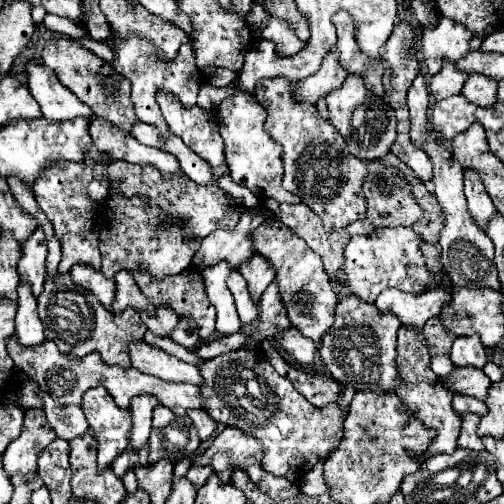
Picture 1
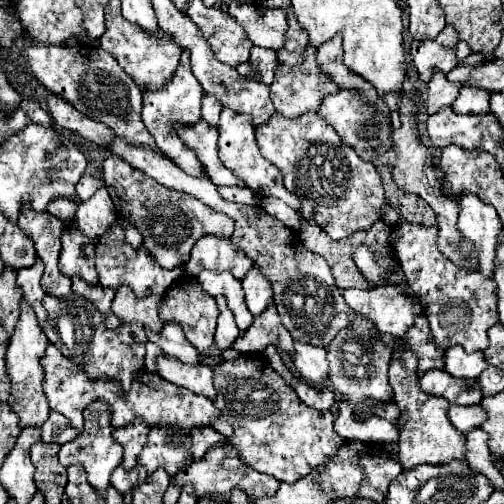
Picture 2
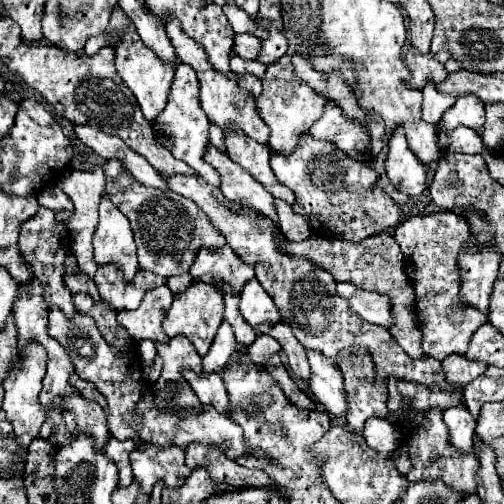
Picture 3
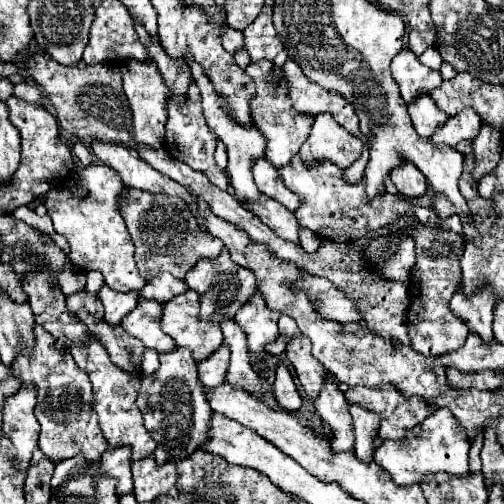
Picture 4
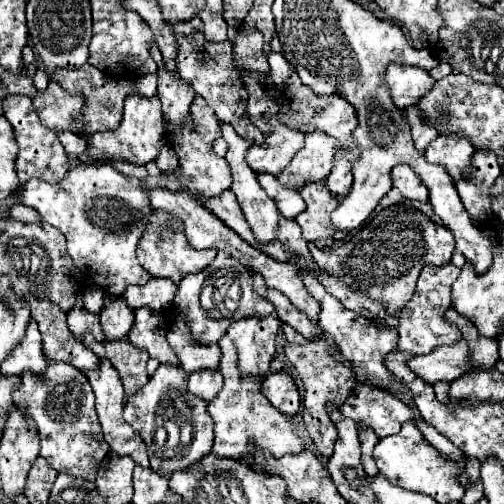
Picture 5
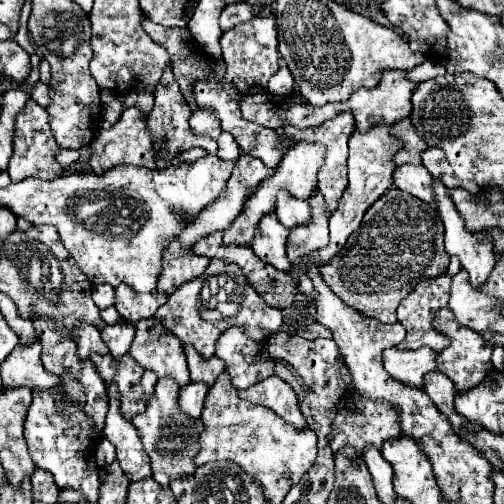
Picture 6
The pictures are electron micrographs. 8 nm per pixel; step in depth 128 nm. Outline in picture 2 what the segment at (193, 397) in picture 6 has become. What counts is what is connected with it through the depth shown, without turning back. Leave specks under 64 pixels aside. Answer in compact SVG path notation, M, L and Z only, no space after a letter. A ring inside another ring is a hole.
M218 296L216 304L220 308L220 316L218 316L218 326L216 326L216 334L214 334L214 352L220 354L232 346L232 342L240 336L240 330L234 322L232 310L228 308L224 296Z

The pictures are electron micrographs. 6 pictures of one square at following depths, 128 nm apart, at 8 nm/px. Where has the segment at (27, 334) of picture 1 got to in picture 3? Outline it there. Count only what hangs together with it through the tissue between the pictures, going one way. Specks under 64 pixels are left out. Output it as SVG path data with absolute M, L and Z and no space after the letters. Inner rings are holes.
M28 344L28 348L24 348L24 356L20 356L20 360L16 362L16 368L12 368L12 376L8 376L8 380L4 380L4 412L8 416L8 420L14 424L14 434L16 434L16 442L22 444L24 448L28 448L28 444L38 438L40 426L44 424L46 416L44 416L44 408L40 408L40 400L38 394L42 390L42 378L44 378L44 368L46 368L46 356L44 356L44 348L40 348L40 344Z

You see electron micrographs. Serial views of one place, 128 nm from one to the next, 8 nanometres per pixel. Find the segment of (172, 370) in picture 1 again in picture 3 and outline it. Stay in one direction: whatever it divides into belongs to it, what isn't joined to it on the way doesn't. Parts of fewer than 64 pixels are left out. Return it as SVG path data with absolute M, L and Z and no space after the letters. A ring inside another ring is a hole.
M184 370L182 376L188 380L188 384L192 386L192 390L196 392L196 396L200 398L202 404L210 404L218 412L226 414L226 408L230 406L230 400L228 400L228 392L224 388L224 382L222 382L220 374L212 374L212 376L200 374L198 376L196 372Z

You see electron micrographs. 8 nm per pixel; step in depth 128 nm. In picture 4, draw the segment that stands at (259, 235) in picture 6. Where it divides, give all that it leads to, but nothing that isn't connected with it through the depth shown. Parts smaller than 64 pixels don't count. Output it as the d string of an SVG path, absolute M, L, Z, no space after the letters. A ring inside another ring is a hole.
M188 56L188 66L190 66L190 70L192 70L192 78L194 78L194 82L198 84L198 88L200 88L200 96L202 96L202 112L204 112L204 118L206 118L206 122L208 122L208 126L210 126L210 130L224 142L224 146L226 146L226 150L228 150L228 168L226 168L226 172L228 172L228 176L230 176L230 182L232 182L232 186L234 186L234 190L236 190L236 196L240 198L240 200L258 200L258 196L260 196L260 190L256 188L256 184L254 184L254 178L252 178L252 162L256 160L256 158L260 158L260 156L264 156L264 148L266 148L266 140L264 140L264 136L262 136L262 132L252 124L252 126L248 126L248 128L244 128L242 124L236 124L236 120L232 120L230 118L230 110L228 110L228 104L216 94L216 90L214 90L214 86L212 86L212 82L208 80L208 76L204 74L204 70L200 68L200 64L196 64L194 60L192 60L192 56Z

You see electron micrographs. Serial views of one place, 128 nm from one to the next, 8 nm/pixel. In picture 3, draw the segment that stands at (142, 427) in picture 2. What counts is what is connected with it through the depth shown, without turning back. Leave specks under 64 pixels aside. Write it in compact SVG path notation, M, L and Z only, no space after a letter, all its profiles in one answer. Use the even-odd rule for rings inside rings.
M110 438L108 444L106 444L106 448L104 448L106 456L110 460L114 460L116 466L118 466L118 470L120 470L120 486L128 486L134 480L132 470L130 470L130 458L128 458L134 448L136 448L136 442L134 440L120 442L116 438Z

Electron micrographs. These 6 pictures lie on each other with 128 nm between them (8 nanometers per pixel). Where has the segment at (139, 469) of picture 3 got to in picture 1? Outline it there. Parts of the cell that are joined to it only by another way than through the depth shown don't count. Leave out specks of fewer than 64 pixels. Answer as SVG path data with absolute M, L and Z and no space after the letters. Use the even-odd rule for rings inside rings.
M158 404L154 408L154 426L152 426L152 434L150 434L150 464L166 458L166 460L182 460L186 456L190 456L196 448L200 446L200 438L196 432L196 426L192 424L192 420L188 420L188 416L176 416L174 412L168 412L168 408L164 408L162 404Z

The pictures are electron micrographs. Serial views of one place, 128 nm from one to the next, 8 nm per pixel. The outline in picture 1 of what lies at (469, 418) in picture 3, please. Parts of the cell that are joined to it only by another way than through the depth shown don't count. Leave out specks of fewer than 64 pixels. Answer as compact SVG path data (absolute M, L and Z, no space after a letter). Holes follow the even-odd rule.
M454 394L454 404L452 404L452 406L456 408L456 412L458 412L460 416L470 414L470 412L474 412L474 414L478 414L478 416L488 414L488 408L486 408L486 404L484 404L482 400L476 400L476 398L464 396L464 394Z

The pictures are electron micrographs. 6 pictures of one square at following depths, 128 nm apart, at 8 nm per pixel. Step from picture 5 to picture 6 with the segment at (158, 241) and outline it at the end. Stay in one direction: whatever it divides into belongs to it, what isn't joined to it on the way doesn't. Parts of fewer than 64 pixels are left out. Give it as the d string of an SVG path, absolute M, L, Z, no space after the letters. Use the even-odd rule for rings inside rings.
M172 238L164 248L158 290L172 294L184 282L198 278L208 268L208 264L210 260L204 256L196 256L194 252L180 252L180 244L176 244L176 238Z

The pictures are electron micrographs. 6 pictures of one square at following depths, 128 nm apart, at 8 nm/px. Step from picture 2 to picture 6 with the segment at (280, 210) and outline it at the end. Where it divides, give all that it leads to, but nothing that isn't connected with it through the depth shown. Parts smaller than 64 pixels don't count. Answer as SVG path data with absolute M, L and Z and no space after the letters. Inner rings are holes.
M394 188L368 208L360 228L320 272L332 292L348 306L384 324L394 324L398 304L422 278L444 274L448 262L444 226L438 212L408 192Z

